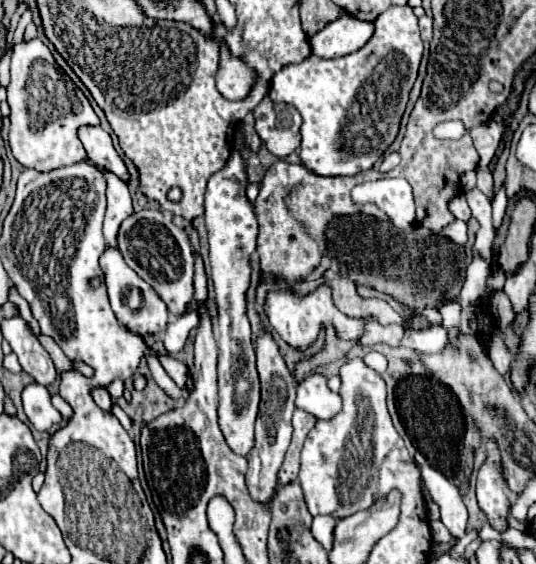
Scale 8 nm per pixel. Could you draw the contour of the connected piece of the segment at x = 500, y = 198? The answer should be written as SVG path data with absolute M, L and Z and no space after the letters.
M502 185L498 189L498 193L494 195L494 201L492 201L492 211L494 211L494 225L498 227L502 217L504 217L504 211L506 211L506 203L508 203L508 197L506 197L506 185Z

